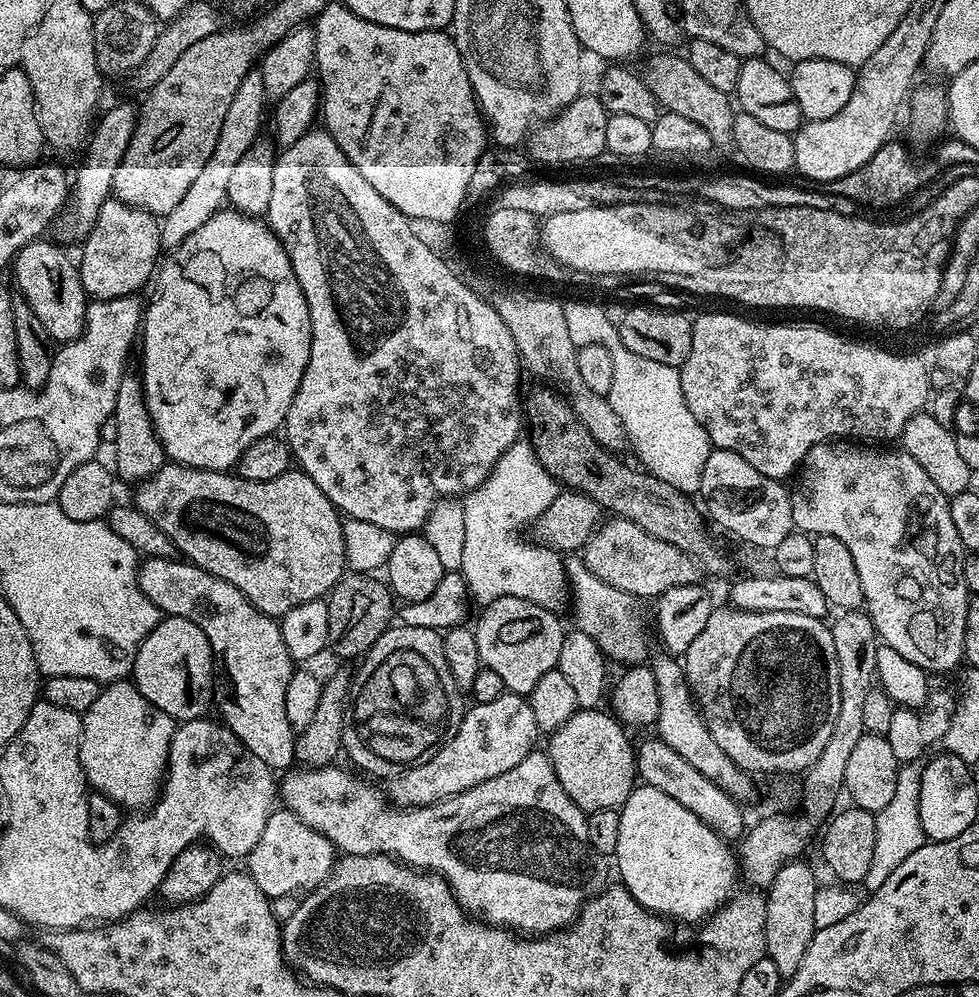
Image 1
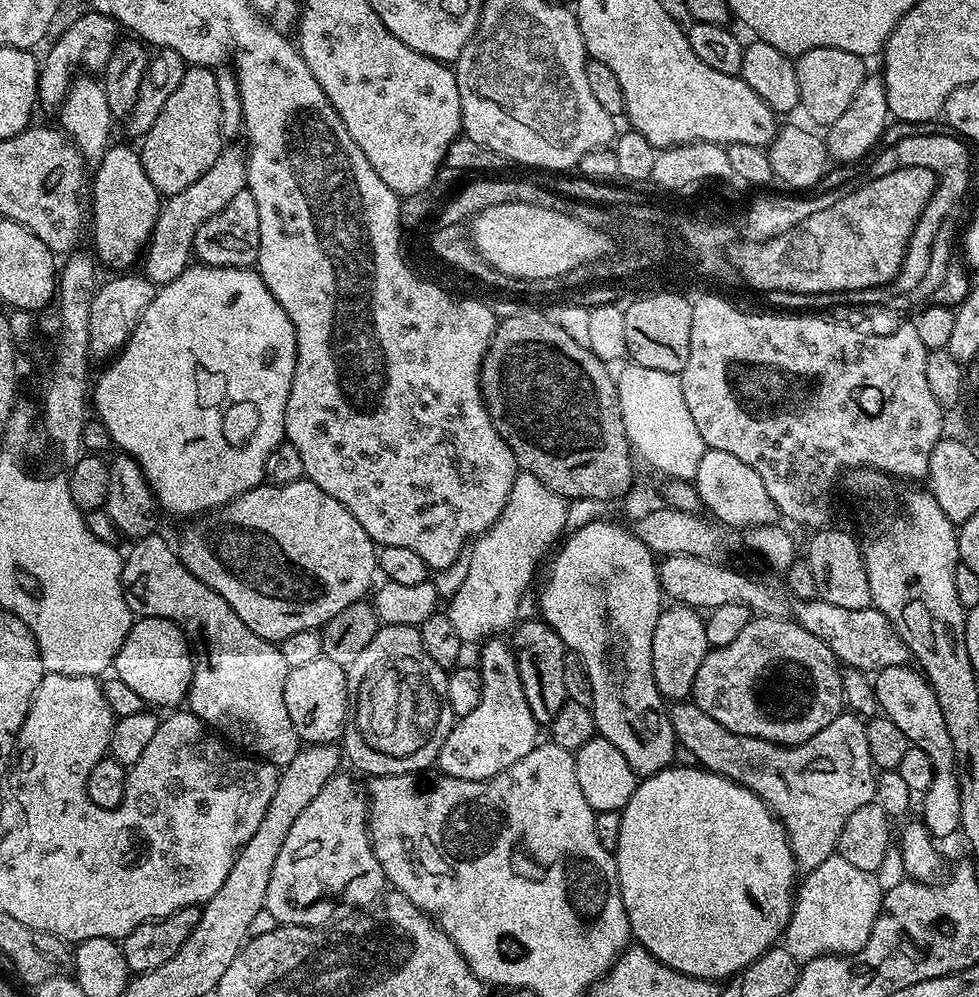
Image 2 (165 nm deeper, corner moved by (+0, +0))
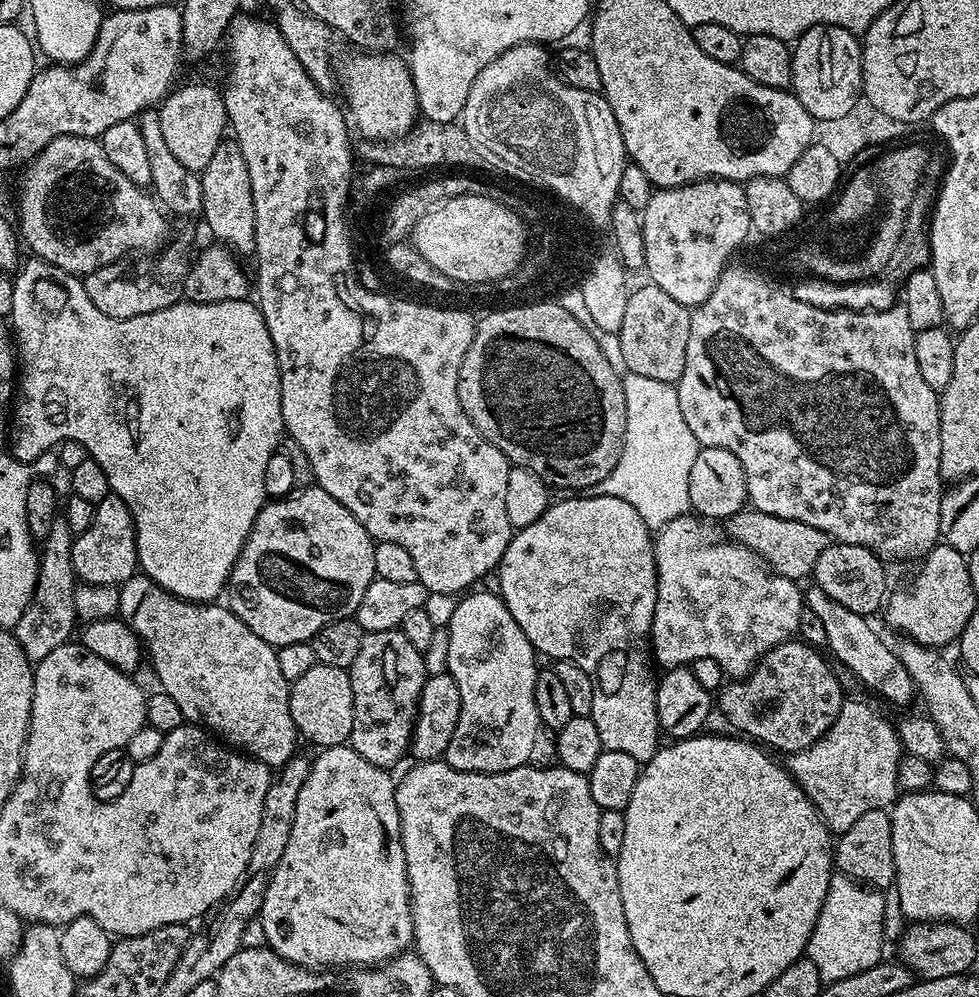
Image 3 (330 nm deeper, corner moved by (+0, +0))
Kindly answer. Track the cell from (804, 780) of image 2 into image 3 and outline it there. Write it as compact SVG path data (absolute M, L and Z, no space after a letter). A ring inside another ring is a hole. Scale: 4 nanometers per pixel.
M845 699L840 708L838 718L830 726L830 730L814 746L810 746L801 752L793 752L787 757L786 767L789 776L796 781L801 790L808 795L820 817L824 819L829 833L839 834L850 830L866 810L875 808L891 809L898 796L896 779L898 778L898 766L902 747L899 734L894 727L893 721L879 716L868 704L860 700Z

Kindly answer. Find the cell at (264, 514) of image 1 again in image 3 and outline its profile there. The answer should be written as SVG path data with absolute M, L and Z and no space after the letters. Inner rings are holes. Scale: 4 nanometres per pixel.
M309 486L295 494L273 499L265 503L258 514L252 533L232 567L230 583L226 588L227 595L232 597L226 600L227 607L242 622L246 622L258 638L276 648L311 641L322 626L355 617L358 602L362 602L362 597L366 595L366 586L377 579L375 549L372 535L365 530L362 522L358 522L358 518L342 506L342 502L330 498L330 494L318 486Z

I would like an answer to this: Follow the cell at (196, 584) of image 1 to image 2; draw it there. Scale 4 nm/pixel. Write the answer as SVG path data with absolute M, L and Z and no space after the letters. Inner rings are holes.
M160 534L143 536L141 540L135 541L131 547L132 549L126 552L126 555L123 557L124 565L122 566L122 574L120 575L120 585L122 586L122 594L126 598L126 606L137 617L153 616L154 618L168 619L170 622L176 624L177 627L184 632L184 635L187 636L191 647L194 649L195 664L193 666L193 678L190 682L188 697L186 699L187 711L193 712L202 723L209 729L219 733L225 741L231 742L237 749L251 754L253 757L267 760L269 764L275 764L277 766L294 762L296 755L302 751L302 742L290 722L290 714L286 714L284 691L286 690L286 674L289 668L286 666L286 658L282 658L279 647L277 647L273 641L254 634L254 630L250 630L250 626L246 626L246 622L242 622L242 618L238 618L238 614L234 614L234 610L230 610L230 606L226 602L226 598L222 598L222 594L210 590L210 586L206 586L198 578L194 578L194 574L190 574L188 567L180 561L177 549L173 547L173 545L171 548L171 546L160 537Z

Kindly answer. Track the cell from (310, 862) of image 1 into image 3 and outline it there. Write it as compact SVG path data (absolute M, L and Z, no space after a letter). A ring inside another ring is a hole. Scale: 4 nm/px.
M339 744L333 748L321 748L311 761L308 777L298 794L298 802L294 810L294 826L290 830L290 842L286 842L286 850L282 850L282 858L278 858L272 877L266 886L264 900L260 904L258 925L264 931L267 947L277 952L284 960L294 962L303 968L313 970L332 970L337 966L379 966L398 955L407 953L413 943L412 934L412 891L408 885L406 854L402 844L400 814L396 801L397 781L392 780L393 773L386 768L374 766L374 762L366 762L362 754L355 752L348 744Z

